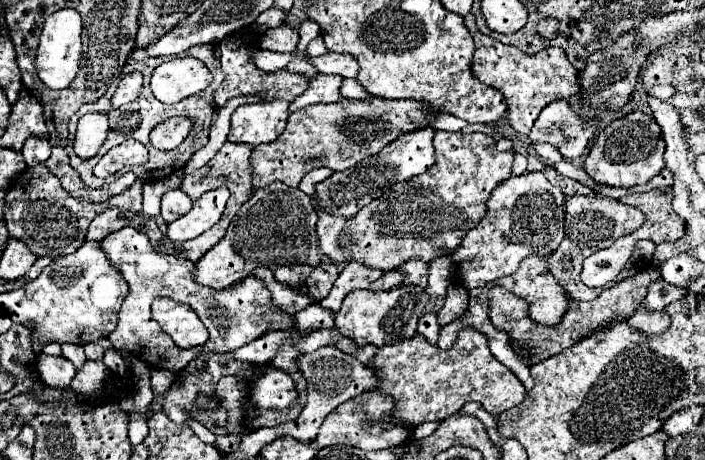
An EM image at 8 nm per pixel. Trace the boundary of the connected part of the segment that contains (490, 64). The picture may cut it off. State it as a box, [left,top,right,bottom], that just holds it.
[465,16,579,136]

